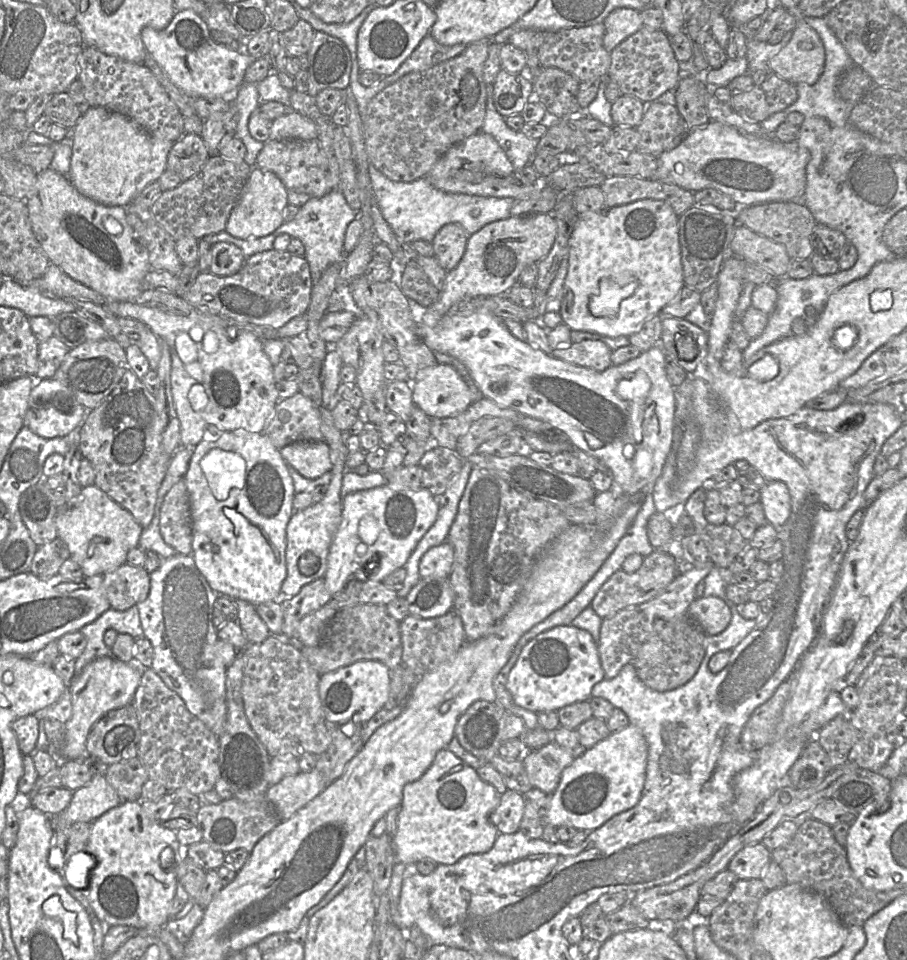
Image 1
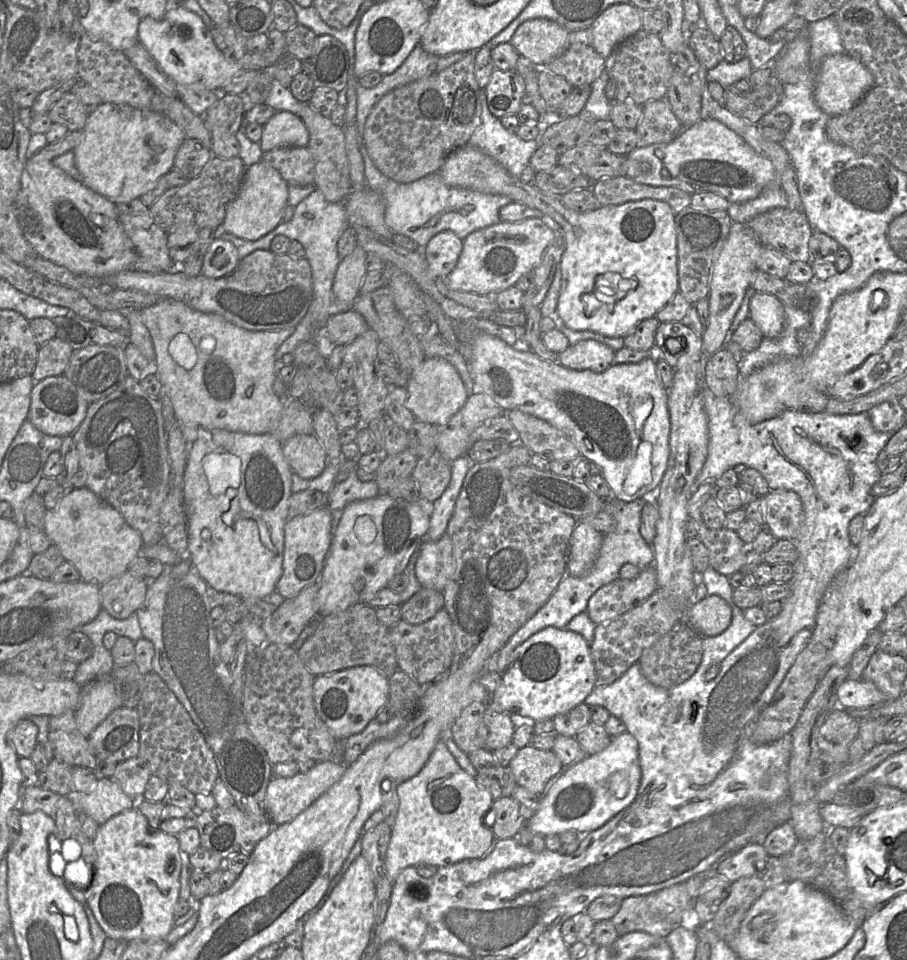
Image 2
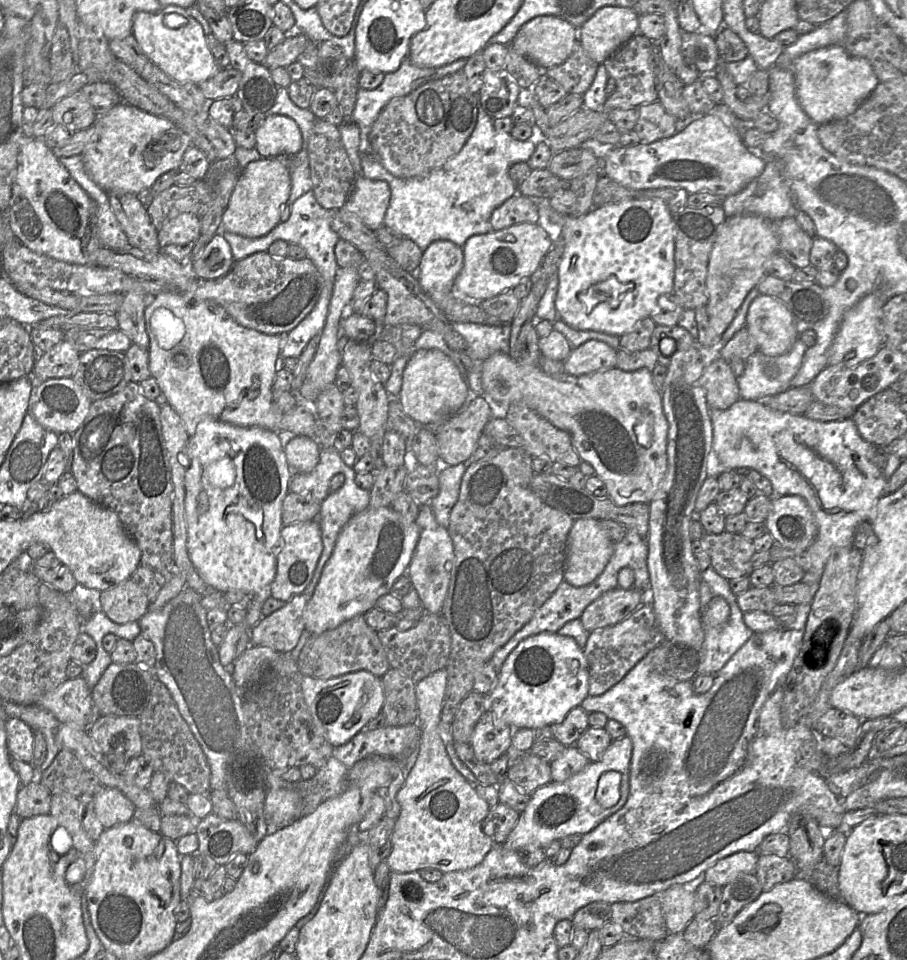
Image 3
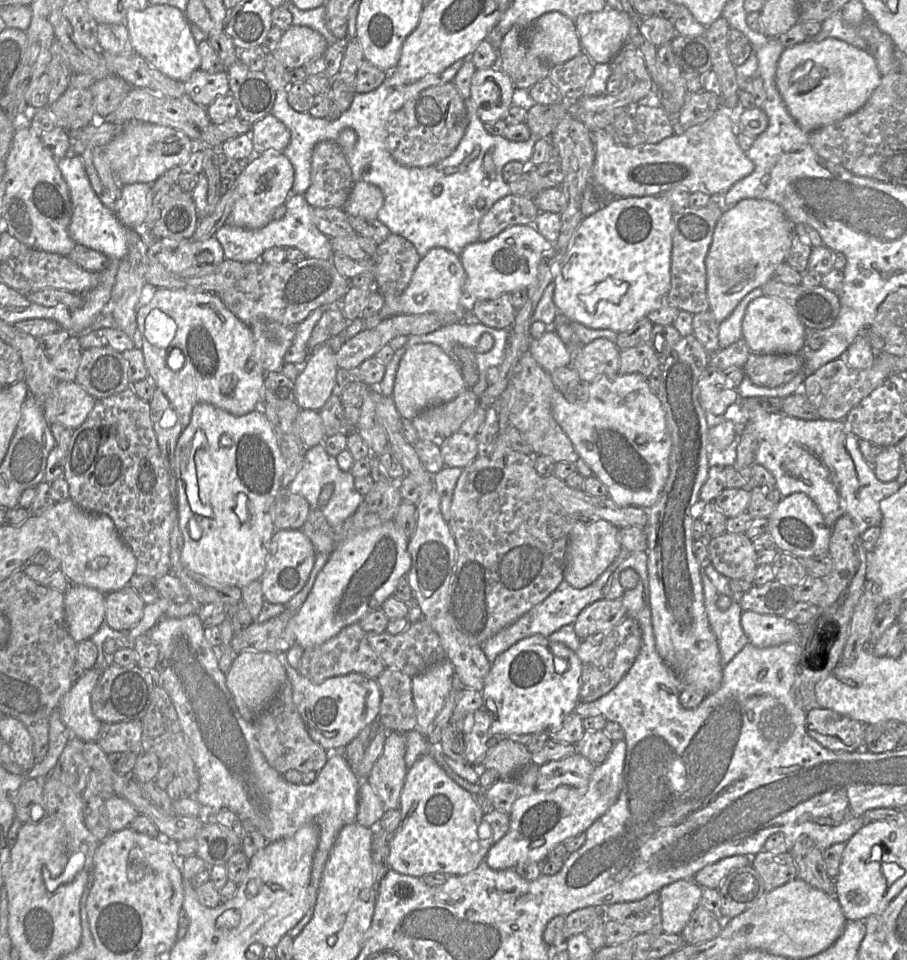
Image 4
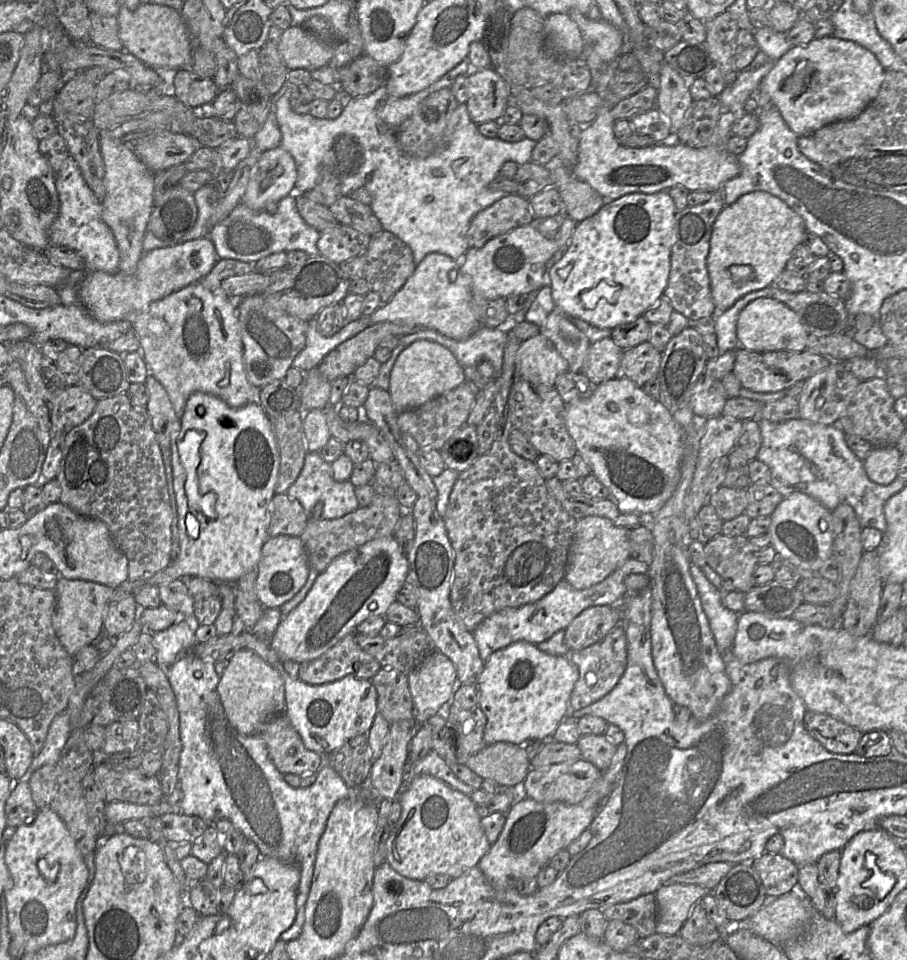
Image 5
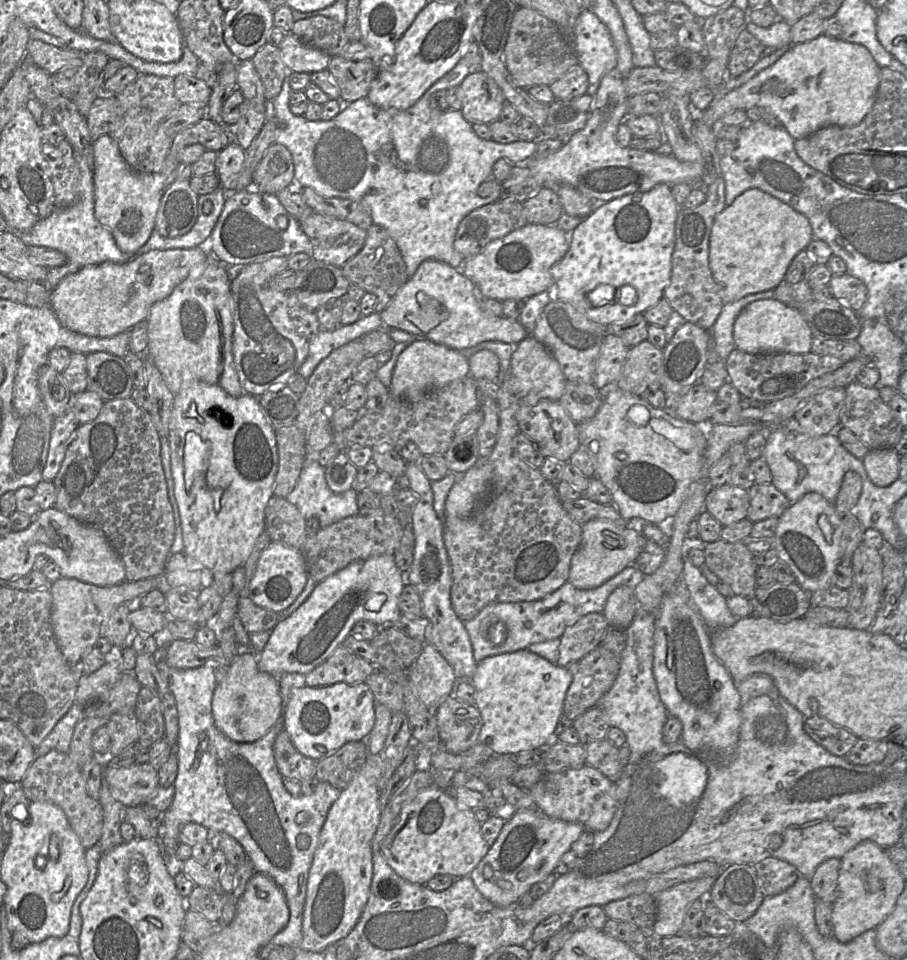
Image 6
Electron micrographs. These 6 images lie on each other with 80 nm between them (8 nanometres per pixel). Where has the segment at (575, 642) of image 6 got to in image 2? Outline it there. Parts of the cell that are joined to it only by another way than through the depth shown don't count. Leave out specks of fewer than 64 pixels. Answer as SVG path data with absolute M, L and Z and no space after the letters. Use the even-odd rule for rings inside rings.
M649 566L635 579L618 578L598 589L589 599L586 613L594 624L602 624L640 606L657 590L656 571Z

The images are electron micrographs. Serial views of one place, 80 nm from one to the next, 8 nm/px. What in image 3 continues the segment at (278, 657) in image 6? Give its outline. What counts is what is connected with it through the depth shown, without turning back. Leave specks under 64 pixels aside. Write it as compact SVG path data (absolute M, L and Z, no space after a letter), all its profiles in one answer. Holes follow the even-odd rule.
M391 506L366 508L353 516L339 533L333 553L304 610L305 630L319 635L374 608L381 596L390 593L396 579L406 574L419 536L416 522L407 520Z

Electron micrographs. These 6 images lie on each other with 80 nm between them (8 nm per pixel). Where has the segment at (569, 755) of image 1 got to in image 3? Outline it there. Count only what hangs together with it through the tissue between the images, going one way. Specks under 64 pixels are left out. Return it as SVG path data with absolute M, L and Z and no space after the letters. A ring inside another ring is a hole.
M527 752L511 762L506 777L522 793L530 796L536 789L551 781L550 763Z

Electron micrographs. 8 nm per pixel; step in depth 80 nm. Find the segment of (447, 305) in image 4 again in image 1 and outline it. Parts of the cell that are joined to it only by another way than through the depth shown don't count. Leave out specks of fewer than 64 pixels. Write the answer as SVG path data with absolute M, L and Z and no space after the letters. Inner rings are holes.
M448 223L435 234L431 241L434 258L445 271L455 268L461 260L468 236L458 223Z

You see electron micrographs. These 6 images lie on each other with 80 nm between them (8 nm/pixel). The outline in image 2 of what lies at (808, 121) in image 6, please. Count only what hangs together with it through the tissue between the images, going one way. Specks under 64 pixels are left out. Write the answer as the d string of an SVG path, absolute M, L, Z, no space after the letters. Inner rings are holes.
M846 53L830 55L822 61L815 77L814 100L830 117L839 116L850 111L874 86L873 75L859 60Z

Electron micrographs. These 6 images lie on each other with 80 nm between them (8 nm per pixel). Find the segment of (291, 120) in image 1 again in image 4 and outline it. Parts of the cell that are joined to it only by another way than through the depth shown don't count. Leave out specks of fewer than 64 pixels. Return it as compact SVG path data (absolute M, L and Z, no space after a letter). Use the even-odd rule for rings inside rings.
M271 113L253 124L250 131L253 150L262 154L272 149L283 152L290 142L290 131Z

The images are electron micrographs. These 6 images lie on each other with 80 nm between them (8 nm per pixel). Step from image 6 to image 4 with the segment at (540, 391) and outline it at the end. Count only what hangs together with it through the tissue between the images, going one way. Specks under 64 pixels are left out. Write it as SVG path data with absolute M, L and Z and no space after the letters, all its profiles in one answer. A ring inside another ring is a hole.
M549 329L539 338L532 339L528 350L548 373L560 367L571 366L571 353L553 329Z

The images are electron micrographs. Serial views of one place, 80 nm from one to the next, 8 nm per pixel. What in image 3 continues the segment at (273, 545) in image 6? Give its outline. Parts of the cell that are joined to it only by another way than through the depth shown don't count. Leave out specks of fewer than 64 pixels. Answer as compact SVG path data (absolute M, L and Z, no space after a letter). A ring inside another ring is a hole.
M314 519L283 525L281 537L282 549L277 556L276 576L269 586L269 595L288 602L310 584L323 550L323 541L320 524Z

